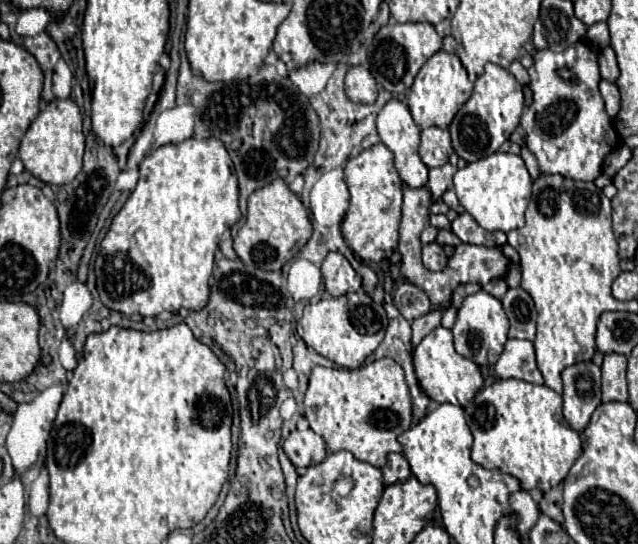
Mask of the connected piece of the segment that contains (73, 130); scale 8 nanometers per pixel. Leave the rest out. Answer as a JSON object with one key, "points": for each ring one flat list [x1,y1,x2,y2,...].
{"points":[[71,99,51,101,37,119,29,125,21,139,19,157,25,169,49,185,67,185,83,171,83,149,85,135,81,129,81,111]]}

